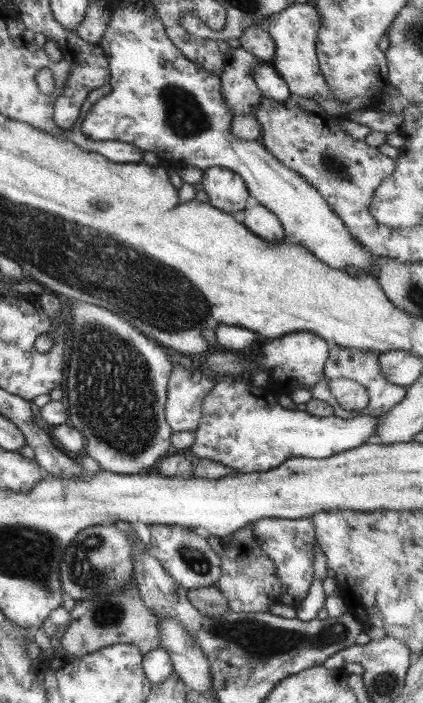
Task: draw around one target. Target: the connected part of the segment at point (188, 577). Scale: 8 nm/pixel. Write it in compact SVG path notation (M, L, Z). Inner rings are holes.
M162 524L149 525L150 543L148 552L157 558L165 571L187 590L216 587L223 574L220 555L216 554L208 544L207 534L193 528L168 526Z

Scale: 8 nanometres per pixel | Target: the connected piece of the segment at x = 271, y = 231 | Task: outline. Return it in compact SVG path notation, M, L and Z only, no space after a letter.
M261 204L248 206L244 210L244 222L242 224L266 241L280 243L280 241L285 240L284 229L280 220Z

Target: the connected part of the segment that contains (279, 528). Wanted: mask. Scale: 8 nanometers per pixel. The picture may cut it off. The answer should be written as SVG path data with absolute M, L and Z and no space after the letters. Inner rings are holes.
M262 518L253 522L253 538L260 545L264 554L268 555L276 565L276 575L284 583L284 592L278 597L278 602L298 608L314 582L313 545L315 544L315 526L312 518Z

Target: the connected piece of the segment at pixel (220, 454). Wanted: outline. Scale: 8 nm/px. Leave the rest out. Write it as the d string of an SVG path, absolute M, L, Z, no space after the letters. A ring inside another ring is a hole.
M226 377L226 380L216 383L202 401L200 425L194 432L196 439L191 446L191 452L198 458L206 458L206 460L220 462L224 466L234 468L234 470L238 470L238 473L269 471L280 466L288 458L328 458L371 442L376 423L378 423L376 416L357 414L354 418L344 420L335 414L318 417L306 411L286 409L268 396L260 400L259 396L252 394L250 386L238 382L234 377Z

